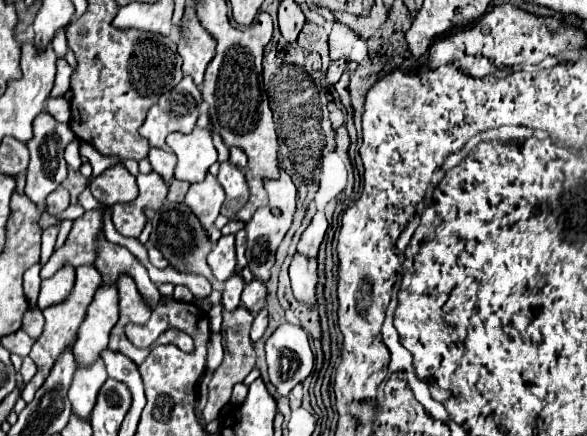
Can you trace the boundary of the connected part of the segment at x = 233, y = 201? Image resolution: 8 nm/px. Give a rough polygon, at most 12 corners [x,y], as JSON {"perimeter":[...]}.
{"perimeter":[[231,160],[219,168],[217,180],[225,188],[221,214],[235,214],[249,200],[245,172]]}

